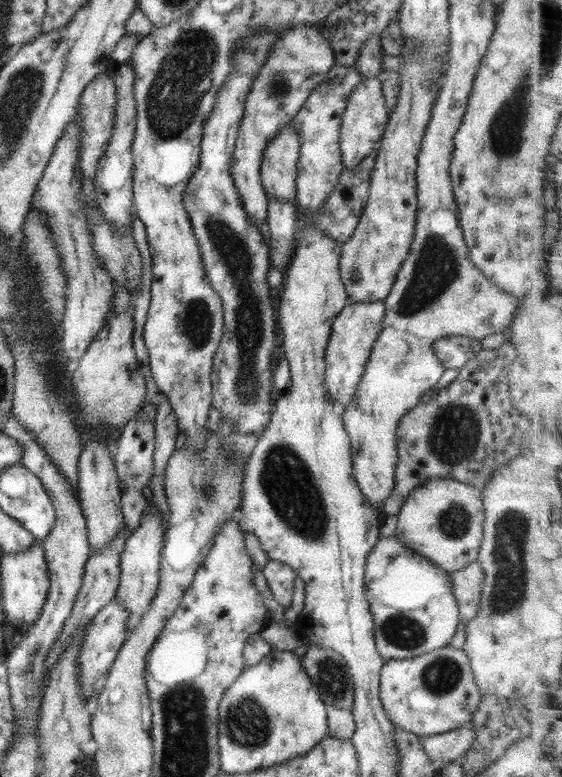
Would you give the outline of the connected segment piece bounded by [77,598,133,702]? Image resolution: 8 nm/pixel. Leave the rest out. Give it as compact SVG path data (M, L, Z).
M114 598L94 616L91 622L92 624L85 632L77 661L79 662L79 682L81 682L82 694L92 702L94 684L98 678L102 678L109 671L124 639L128 636L133 621L131 621L130 613L125 609L125 606L117 598Z

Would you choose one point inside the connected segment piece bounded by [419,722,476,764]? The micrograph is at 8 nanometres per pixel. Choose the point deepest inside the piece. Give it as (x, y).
(451, 746)

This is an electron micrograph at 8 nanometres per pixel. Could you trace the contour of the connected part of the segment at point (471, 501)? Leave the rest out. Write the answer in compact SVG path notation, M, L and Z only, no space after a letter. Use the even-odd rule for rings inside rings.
M432 478L414 491L401 506L395 537L402 546L422 554L449 574L477 561L483 539L484 500L479 487L453 478Z

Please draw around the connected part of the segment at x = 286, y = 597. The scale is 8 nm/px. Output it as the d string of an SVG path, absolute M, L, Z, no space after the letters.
M271 559L262 574L265 574L268 588L274 596L274 600L287 607L293 599L295 578L298 577L296 572L286 563Z

